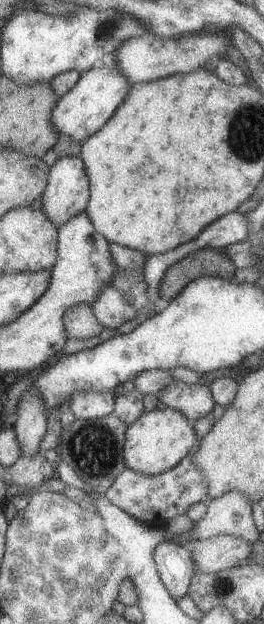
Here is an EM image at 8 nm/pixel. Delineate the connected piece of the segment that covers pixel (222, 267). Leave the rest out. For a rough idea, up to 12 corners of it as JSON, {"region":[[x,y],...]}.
{"region":[[200,249],[169,266],[158,296],[172,300],[198,277],[233,278],[219,249]]}

